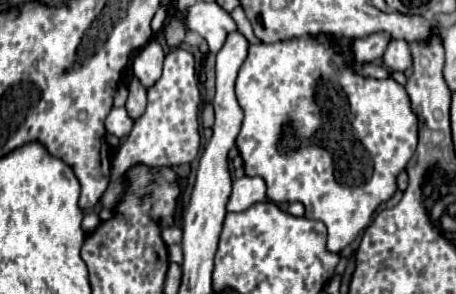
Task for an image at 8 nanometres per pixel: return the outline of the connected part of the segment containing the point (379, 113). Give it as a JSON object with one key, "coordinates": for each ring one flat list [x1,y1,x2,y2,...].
{"coordinates":[[301,36,301,38,291,38,287,42,275,42,275,44,253,44,253,46,249,46,249,56,243,62,239,76,237,76,237,82,235,82,237,100,245,112,243,126,241,126,241,132,237,136,237,148,239,148,241,158,245,162,245,174,247,176,261,176,267,184,267,196,273,202,303,202,307,218,325,222,325,226,329,230,327,248,331,252,341,252,345,246,349,246,359,236,361,230,367,228,377,206,381,202,387,202,395,194,395,190,397,190,395,178,407,166,407,162,411,160,411,156,417,148,417,116,411,110,405,88,401,84,397,84,395,80,363,78,349,68,351,62,353,62,353,54,351,54,349,46,347,48,343,48,339,44,333,46,329,36,323,42,319,42,311,36]]}

